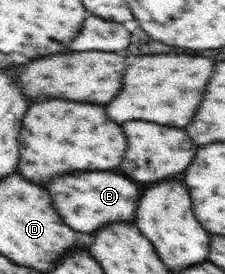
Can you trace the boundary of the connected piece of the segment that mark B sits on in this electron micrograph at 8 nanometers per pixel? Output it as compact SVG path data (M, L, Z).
M71 172L49 180L45 188L51 194L55 210L67 226L77 232L95 232L107 224L131 220L139 204L139 186L125 176L113 172Z

